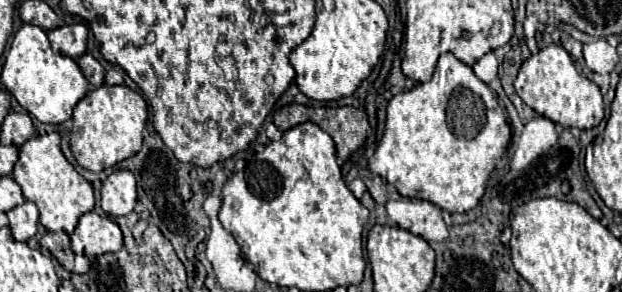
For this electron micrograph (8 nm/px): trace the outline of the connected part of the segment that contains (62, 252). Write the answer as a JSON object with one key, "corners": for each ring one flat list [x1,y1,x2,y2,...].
{"corners":[[49,231,41,239,41,247,45,247,67,271,73,271,75,267,75,253,69,247,69,235,63,231]]}

